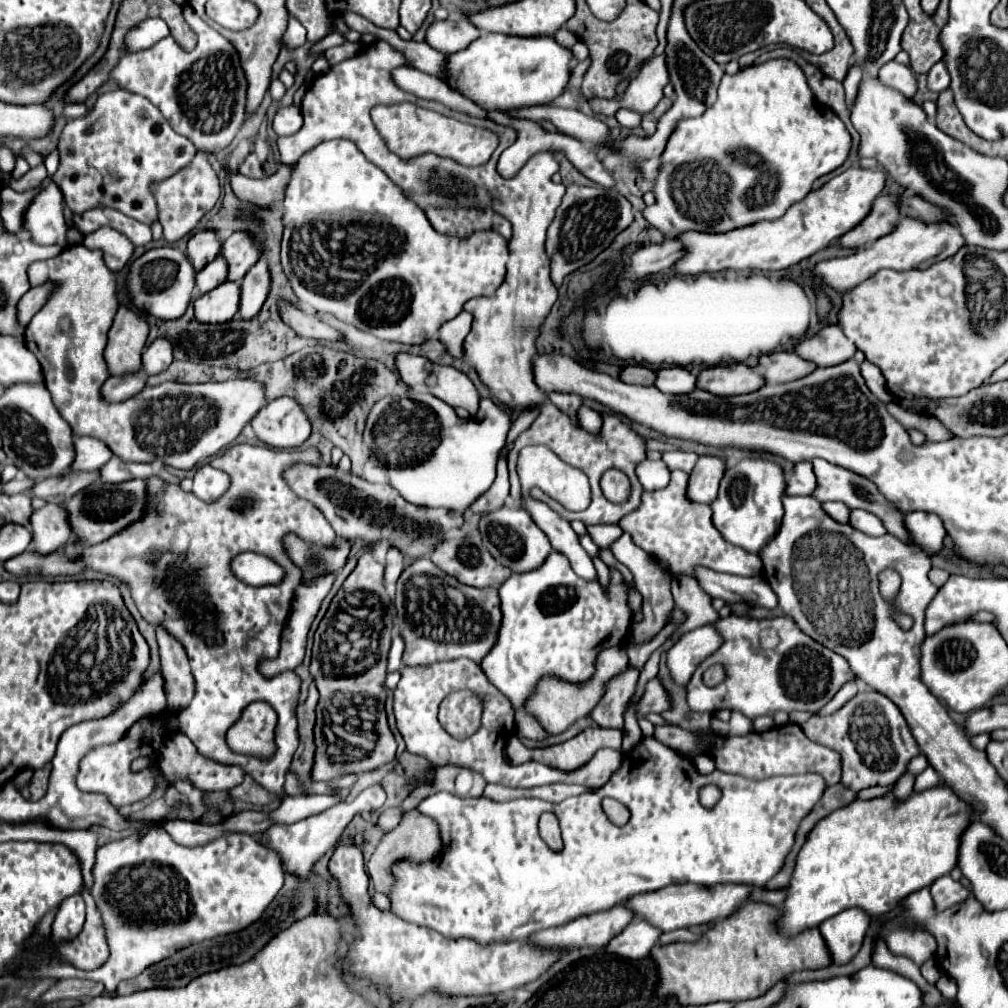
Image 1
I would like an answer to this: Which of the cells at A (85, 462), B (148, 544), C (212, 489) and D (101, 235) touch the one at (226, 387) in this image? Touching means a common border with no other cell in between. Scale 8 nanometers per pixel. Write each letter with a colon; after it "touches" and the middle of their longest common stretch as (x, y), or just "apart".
A: touches (95, 438)
B: touches (216, 454)
C: touches (201, 463)
D: touches (102, 256)

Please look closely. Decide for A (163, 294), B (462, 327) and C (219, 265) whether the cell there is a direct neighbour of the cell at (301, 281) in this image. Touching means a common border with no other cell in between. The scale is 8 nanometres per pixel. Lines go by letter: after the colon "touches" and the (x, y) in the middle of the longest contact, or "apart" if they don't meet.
A: apart
B: touches (450, 319)
C: apart

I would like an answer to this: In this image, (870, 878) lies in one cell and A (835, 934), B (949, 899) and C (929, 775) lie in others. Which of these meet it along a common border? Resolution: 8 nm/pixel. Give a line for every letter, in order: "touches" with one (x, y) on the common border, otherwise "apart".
A: touches (846, 909)
B: touches (938, 878)
C: touches (927, 788)

